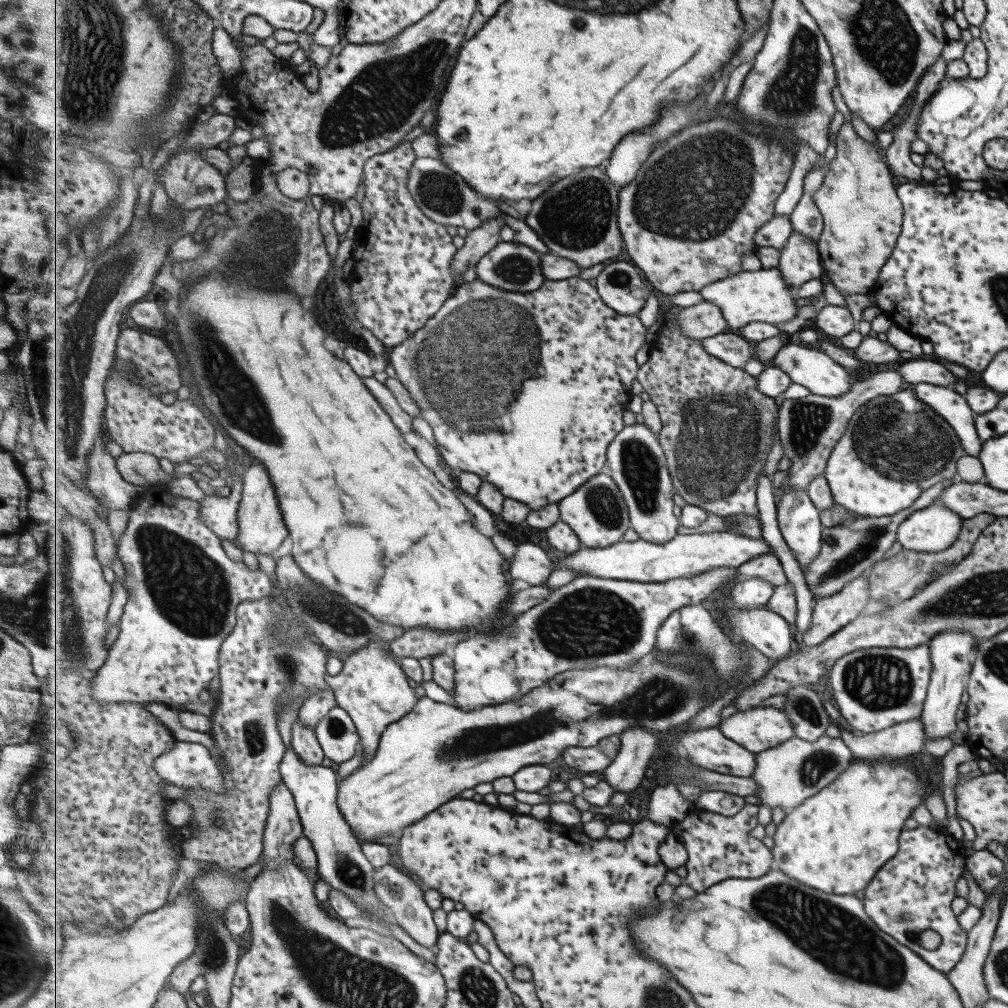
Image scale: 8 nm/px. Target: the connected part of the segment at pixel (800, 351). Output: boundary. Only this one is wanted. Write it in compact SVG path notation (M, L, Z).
M788 343L775 355L774 366L787 372L791 380L797 384L805 386L811 393L821 396L845 395L849 387L853 384L853 379L849 376L849 370L835 363L825 355L820 349L813 347L803 347L799 344Z

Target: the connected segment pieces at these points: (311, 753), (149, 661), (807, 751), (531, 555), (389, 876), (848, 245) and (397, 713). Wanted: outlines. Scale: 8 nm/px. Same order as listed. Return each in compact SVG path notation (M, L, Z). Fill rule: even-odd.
M298 717L292 725L292 740L290 744L292 745L292 749L297 752L297 755L301 756L301 759L303 759L307 765L323 765L329 763L324 749L318 740L315 729L313 727L307 727L303 721L299 721Z
M168 483L164 485L151 485L141 494L141 498L130 510L128 526L121 535L118 544L118 556L124 565L126 580L125 587L128 592L127 602L120 620L120 633L117 640L113 642L106 663L98 670L98 674L92 678L93 698L99 704L121 704L121 702L137 702L147 706L149 702L157 702L169 706L171 710L185 711L189 704L195 704L201 698L201 692L208 690L211 680L215 674L220 674L220 655L225 638L233 632L238 622L238 607L247 600L261 600L265 596L270 596L276 592L275 582L261 570L252 570L244 560L231 560L213 531L211 531L200 518L201 501L191 500L191 498L181 498L170 492Z
M823 734L813 742L795 736L756 754L756 759L757 768L751 777L759 783L760 804L778 806L788 814L837 779L851 764L851 752L841 736L830 738Z
M532 543L518 544L510 563L511 579L525 581L530 586L545 585L556 570L555 562L549 557L541 546Z
M387 864L375 871L375 892L381 901L392 911L395 922L403 928L417 943L434 950L443 932L439 932L439 926L433 920L433 908L425 900L425 888L416 884L411 877L406 876L395 868L395 865Z
M842 122L838 129L834 144L836 148L835 158L828 162L829 170L827 170L824 174L820 187L812 194L813 202L815 203L815 206L817 206L818 211L821 213L823 225L821 234L819 234L819 238L817 238L816 242L817 252L819 252L819 262L821 262L821 268L822 271L825 272L825 276L831 280L831 284L835 286L837 292L839 292L841 296L845 296L845 294L847 294L847 296L851 296L851 294L866 294L876 284L877 274L879 274L880 268L887 260L887 257L891 254L898 234L900 233L902 223L901 201L896 195L895 184L892 181L891 176L888 174L888 169L882 162L883 156L881 156L880 149L875 148L875 146L871 146L871 144L855 134L853 127L849 122Z
M374 640L367 647L346 655L341 674L328 675L338 706L352 716L359 730L363 744L361 752L364 753L362 765L369 764L375 758L387 728L408 715L420 700L415 690L409 686L409 680L399 662L390 656L388 648L390 646L387 640L382 640L381 643Z

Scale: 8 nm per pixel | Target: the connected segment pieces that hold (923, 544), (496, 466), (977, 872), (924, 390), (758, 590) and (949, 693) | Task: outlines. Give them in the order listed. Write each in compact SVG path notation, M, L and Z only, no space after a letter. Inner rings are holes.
M934 501L898 525L896 542L912 553L940 552L955 541L960 523L959 516Z
M571 276L565 280L546 280L543 287L529 293L507 292L507 290L497 288L497 286L485 284L485 282L481 282L477 277L471 282L460 283L457 286L456 292L450 299L445 301L445 305L440 309L440 312L437 312L435 317L421 328L421 330L417 331L416 334L411 336L411 338L408 338L404 343L399 344L399 346L393 347L389 356L389 364L393 366L401 382L407 387L411 396L417 401L417 404L421 406L421 410L423 410L422 418L426 419L432 427L437 447L444 457L446 464L456 472L465 471L478 474L483 481L493 483L495 486L499 487L499 490L505 494L506 498L525 502L531 511L536 511L541 510L544 506L549 506L549 504L558 504L564 498L571 496L580 487L583 487L588 480L591 480L594 476L600 475L603 466L608 465L608 448L616 439L616 436L626 427L625 422L623 422L623 414L627 412L629 402L631 402L631 384L633 384L633 380L638 380L638 375L640 374L641 366L637 364L635 354L639 352L639 348L646 342L648 342L648 329L645 327L645 324L639 320L638 315L623 315L616 312L615 309L609 307L603 300L596 285L591 286L588 280L581 279L579 276ZM519 398L527 398L527 400L531 400L533 404L517 404L517 416L515 416L515 420L513 420L513 400L519 400Z
M988 848L976 849L971 855L967 855L965 866L985 896L997 887L1001 877L1005 875L1003 862L995 857Z
M919 383L909 388L919 401L923 401L923 404L943 417L957 435L966 454L976 457L982 442L974 427L974 412L964 396L941 385Z
M750 578L731 588L731 602L735 608L761 608L768 604L776 587L761 578Z
M945 630L933 636L927 643L929 660L931 661L930 679L927 685L925 700L918 716L925 732L925 740L945 738L955 732L955 712L959 706L959 698L965 690L965 674L969 673L971 666L968 664L967 655L973 653L979 639L971 636L969 632L959 630Z

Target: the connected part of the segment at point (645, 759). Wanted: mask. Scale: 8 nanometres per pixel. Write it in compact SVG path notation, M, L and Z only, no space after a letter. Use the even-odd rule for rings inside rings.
M641 726L621 734L621 750L615 760L600 774L615 793L626 796L637 791L653 755L659 749L659 735Z

